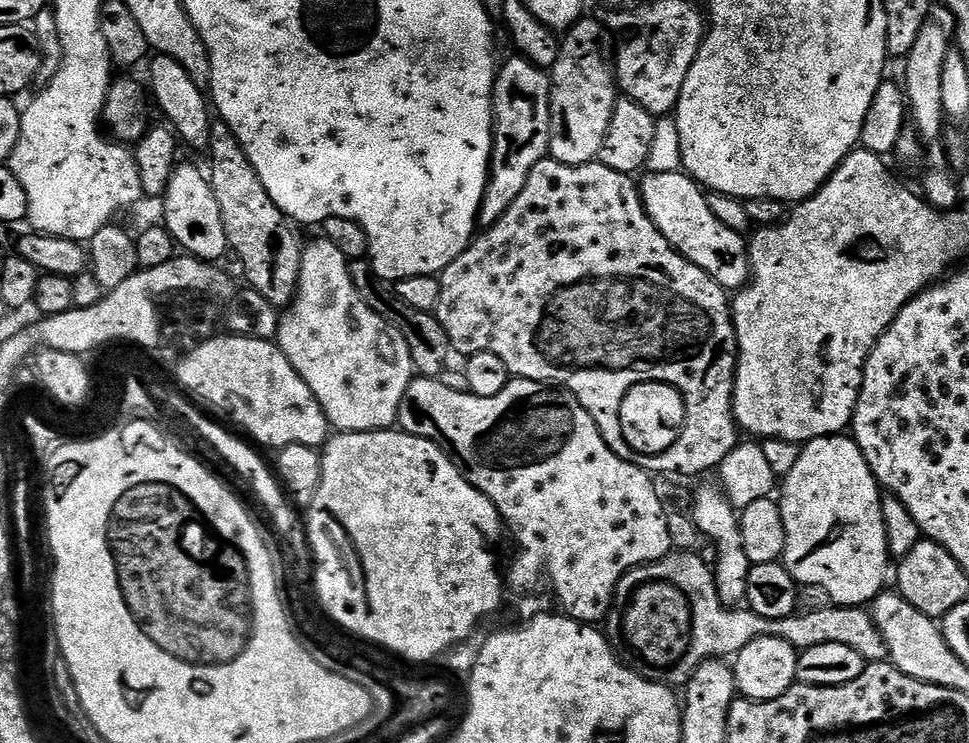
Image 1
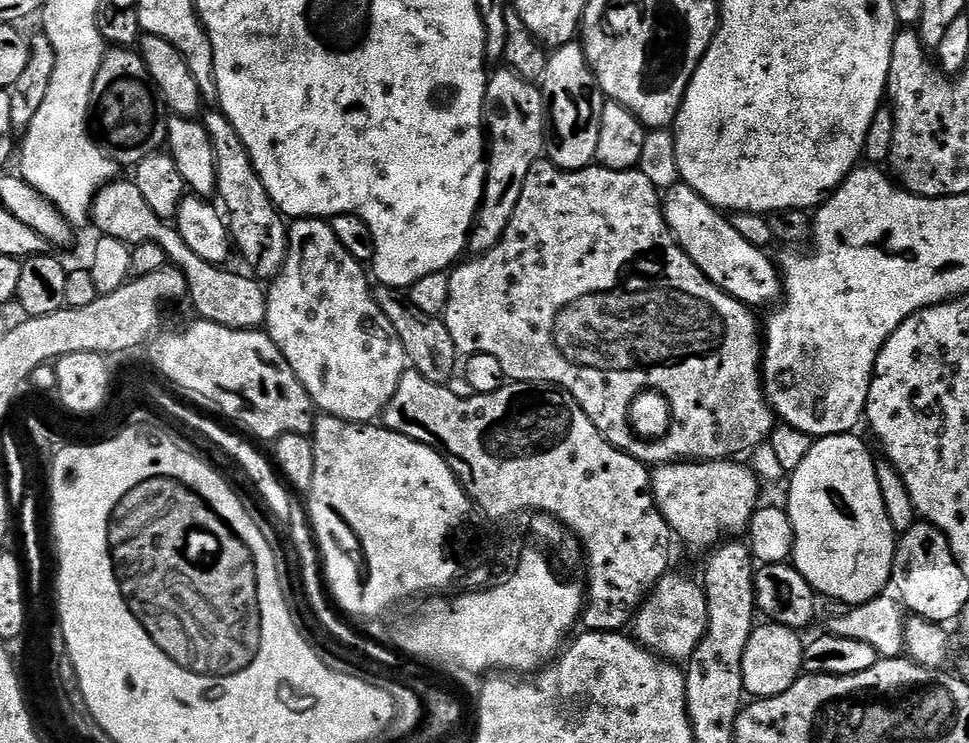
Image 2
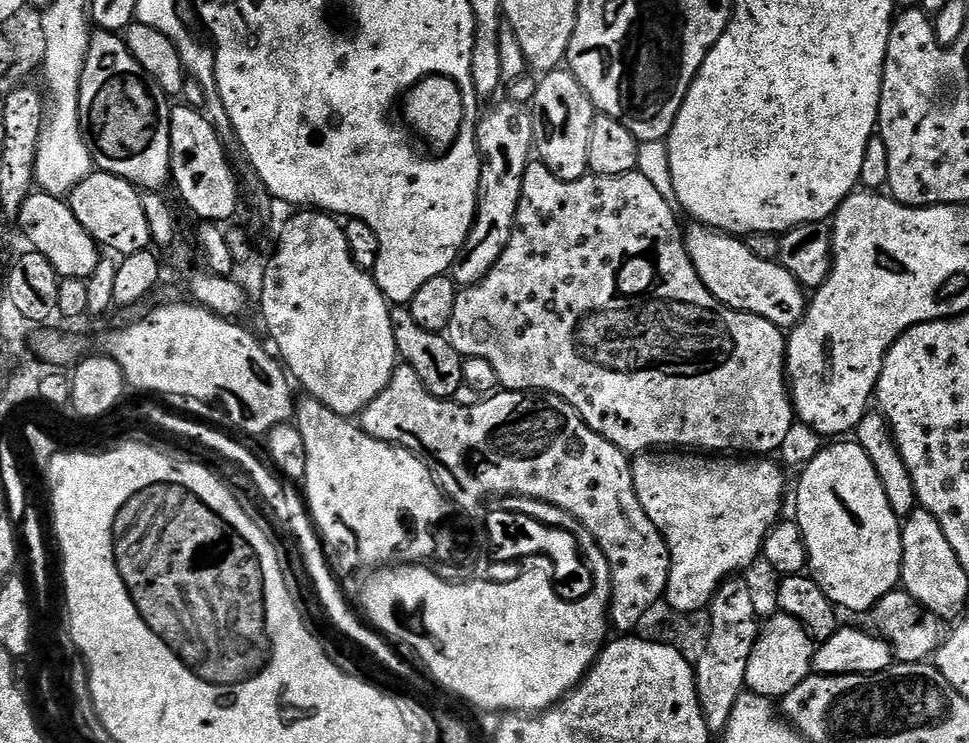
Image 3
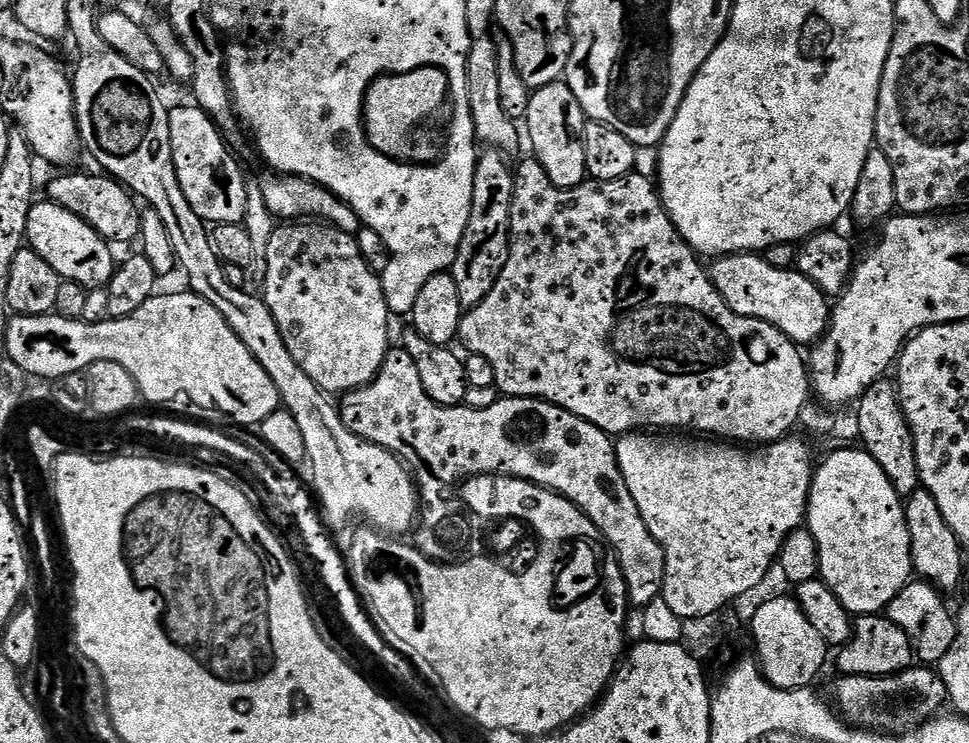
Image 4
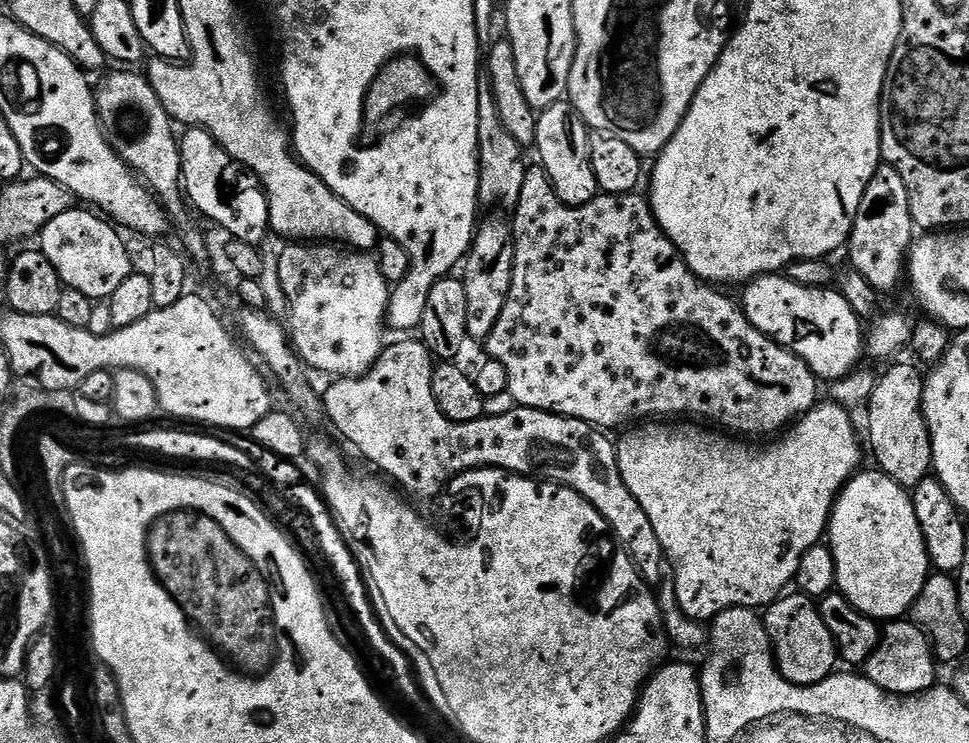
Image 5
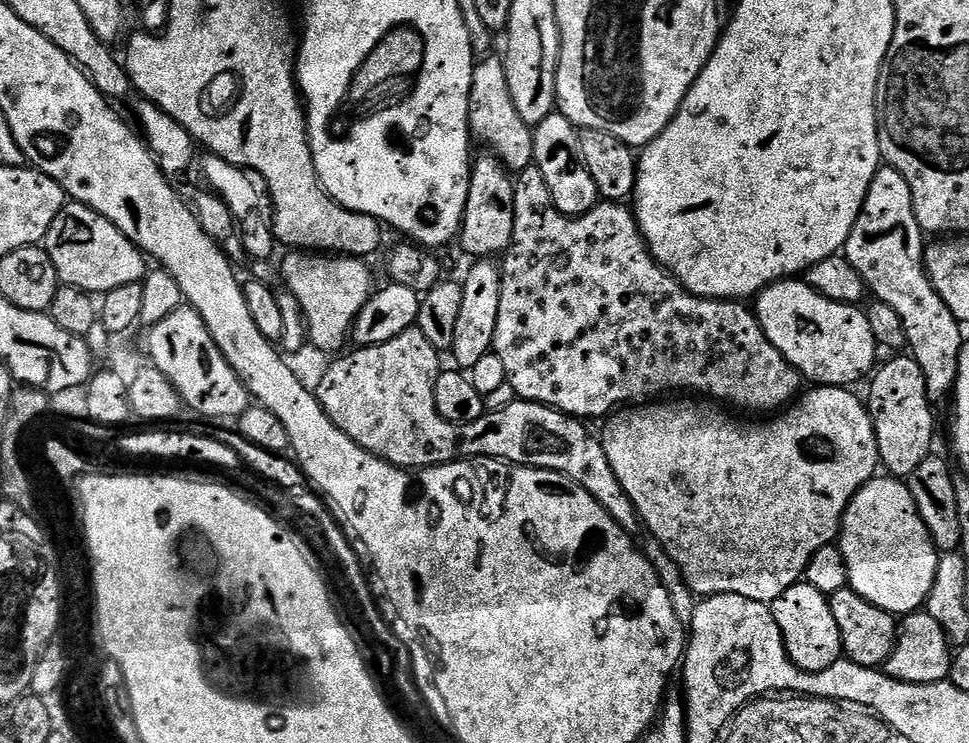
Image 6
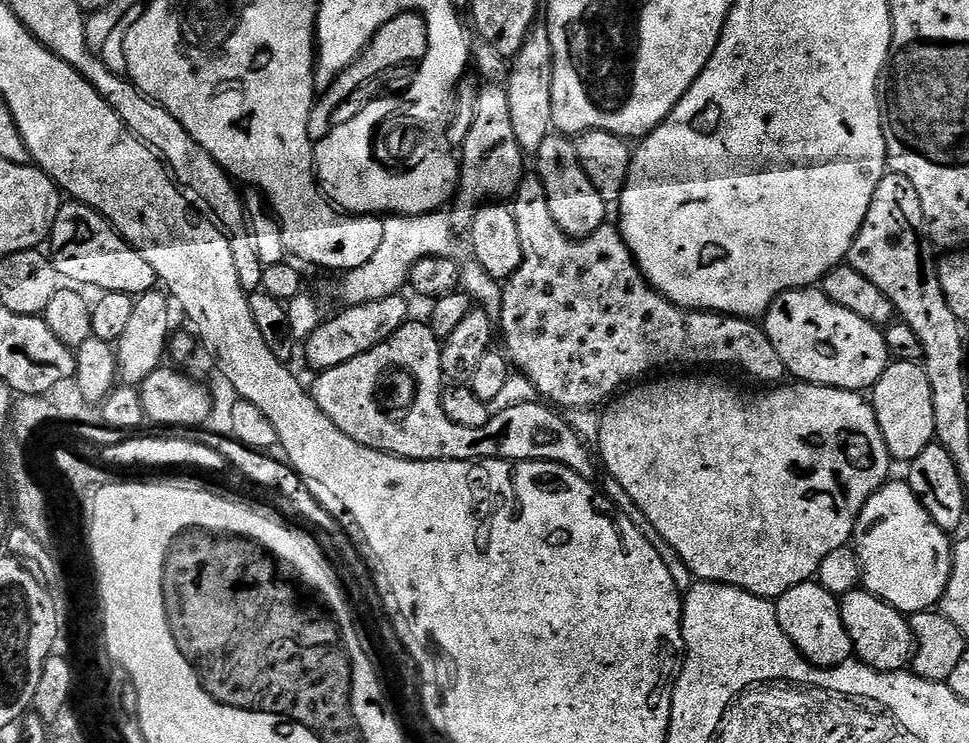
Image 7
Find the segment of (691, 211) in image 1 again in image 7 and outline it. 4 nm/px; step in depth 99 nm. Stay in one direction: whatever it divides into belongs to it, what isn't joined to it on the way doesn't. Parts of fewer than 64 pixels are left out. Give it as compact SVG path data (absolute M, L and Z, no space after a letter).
M816 286L783 292L764 313L762 327L774 350L778 350L778 358L782 358L787 375L806 384L824 384L828 388L863 393L876 387L878 378L882 378L890 363L883 331L866 322L866 318L858 318L858 314L850 314L850 310L842 310L842 306L830 302L823 290Z

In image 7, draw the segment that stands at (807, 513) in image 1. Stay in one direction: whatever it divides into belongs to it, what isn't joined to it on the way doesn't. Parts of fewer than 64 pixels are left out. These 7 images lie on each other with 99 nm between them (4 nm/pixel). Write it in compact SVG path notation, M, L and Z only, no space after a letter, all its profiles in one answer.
M906 482L892 483L885 483L883 488L879 488L868 499L856 523L854 547L856 557L860 560L862 584L867 591L874 593L879 600L885 600L899 612L926 612L935 609L944 596L952 569L953 541L949 533L943 532L934 522L934 518L930 518L914 490L910 490Z

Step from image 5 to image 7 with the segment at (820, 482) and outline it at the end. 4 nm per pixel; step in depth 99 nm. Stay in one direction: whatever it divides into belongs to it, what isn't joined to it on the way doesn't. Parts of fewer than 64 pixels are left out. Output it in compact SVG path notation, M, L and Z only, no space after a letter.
M676 376L673 380L644 383L648 382L629 387L603 409L605 412L599 417L598 450L608 467L607 475L621 484L635 506L642 510L665 542L677 552L697 581L729 584L765 598L779 598L786 594L786 590L809 583L815 577L818 566L822 566L822 558L826 558L826 554L831 554L833 550L845 547L853 539L860 511L889 479L888 447L882 438L876 411L861 393L848 392L845 388L828 388L824 384L788 382L792 384L772 386L761 391L764 392L761 396L755 396L752 392L735 392L730 385L723 384L720 380L699 380L696 376Z

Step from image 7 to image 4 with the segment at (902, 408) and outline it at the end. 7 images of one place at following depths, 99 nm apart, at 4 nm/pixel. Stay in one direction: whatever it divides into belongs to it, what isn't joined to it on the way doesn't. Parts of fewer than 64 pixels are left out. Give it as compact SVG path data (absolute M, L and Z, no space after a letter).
M891 379L875 380L858 401L856 424L860 427L863 451L870 453L874 462L882 466L882 474L890 478L894 490L907 498L911 492L921 487L918 462L914 454L914 438L900 405L900 393Z

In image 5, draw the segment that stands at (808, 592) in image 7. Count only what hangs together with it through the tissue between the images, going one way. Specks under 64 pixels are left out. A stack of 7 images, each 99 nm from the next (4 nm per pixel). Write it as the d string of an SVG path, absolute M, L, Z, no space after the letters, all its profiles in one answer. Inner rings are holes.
M803 594L796 596L781 595L767 605L762 619L764 629L772 643L776 667L782 675L795 684L817 684L831 676L838 664L836 643L822 622L819 607L809 597ZM836 664L836 665L835 665Z

